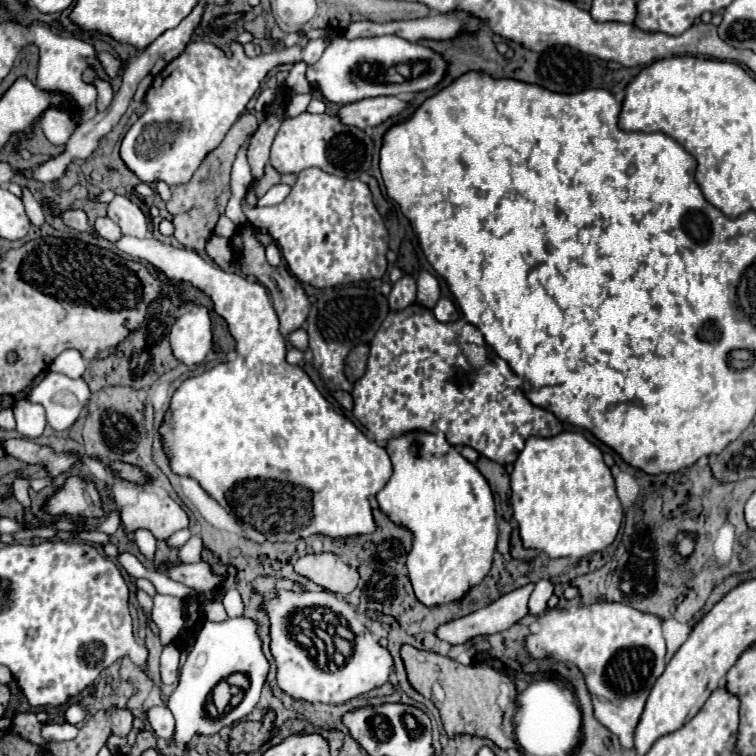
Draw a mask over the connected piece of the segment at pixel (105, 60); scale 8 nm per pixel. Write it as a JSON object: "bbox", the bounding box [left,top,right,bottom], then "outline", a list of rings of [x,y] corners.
{"bbox":[98,52,120,78],"outline":[[[100,52],[100,54],[98,54],[98,60],[100,60],[100,64],[104,66],[104,70],[108,72],[110,78],[120,72],[120,60],[114,58],[109,52]]]}

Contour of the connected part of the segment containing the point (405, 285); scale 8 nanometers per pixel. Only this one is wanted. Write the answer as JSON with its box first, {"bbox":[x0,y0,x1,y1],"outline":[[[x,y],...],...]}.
{"bbox":[390,274,416,310],"outline":[[[404,274],[396,284],[392,284],[390,292],[390,310],[404,310],[416,300],[416,280],[408,274]]]}

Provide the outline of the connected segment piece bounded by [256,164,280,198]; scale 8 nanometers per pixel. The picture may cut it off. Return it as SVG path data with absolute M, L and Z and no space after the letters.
M268 164L266 166L266 174L264 174L264 178L256 184L256 196L258 198L262 198L272 186L276 186L276 184L280 184L280 174Z

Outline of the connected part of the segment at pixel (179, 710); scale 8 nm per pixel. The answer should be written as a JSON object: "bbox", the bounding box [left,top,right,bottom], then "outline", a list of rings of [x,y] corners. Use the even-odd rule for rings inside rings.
{"bbox":[168,616,270,746],"outline":[[[236,616],[236,618],[226,618],[222,622],[204,622],[202,630],[196,636],[194,650],[188,654],[186,664],[180,670],[180,682],[168,700],[168,708],[172,710],[174,720],[176,720],[174,744],[184,746],[196,734],[212,736],[212,734],[218,734],[222,726],[242,720],[242,716],[246,716],[256,706],[262,686],[266,682],[268,670],[270,670],[270,664],[262,652],[258,624],[252,618]],[[232,672],[244,672],[250,678],[250,690],[244,692],[242,702],[236,708],[232,708],[228,714],[212,718],[204,706],[208,700],[208,694],[220,680],[228,678]]]}

